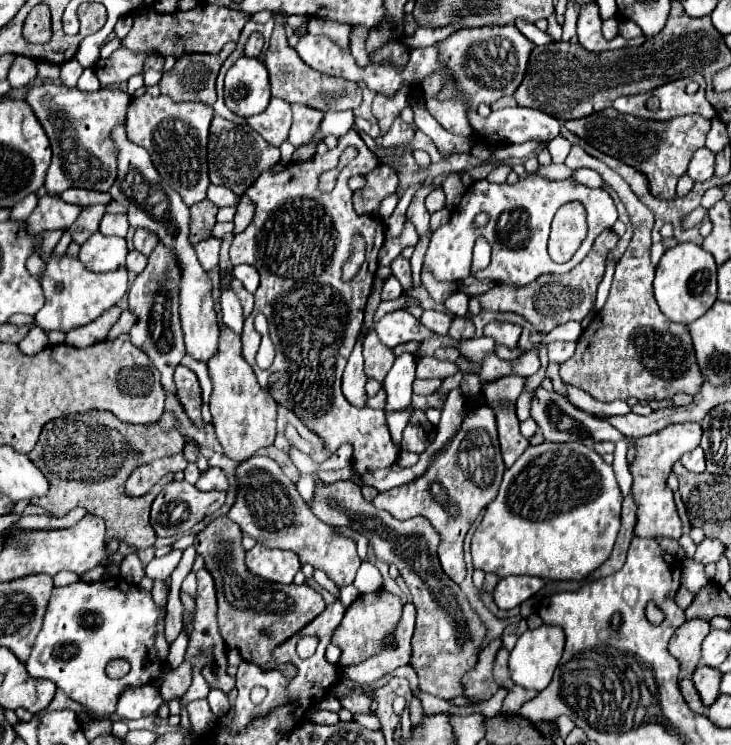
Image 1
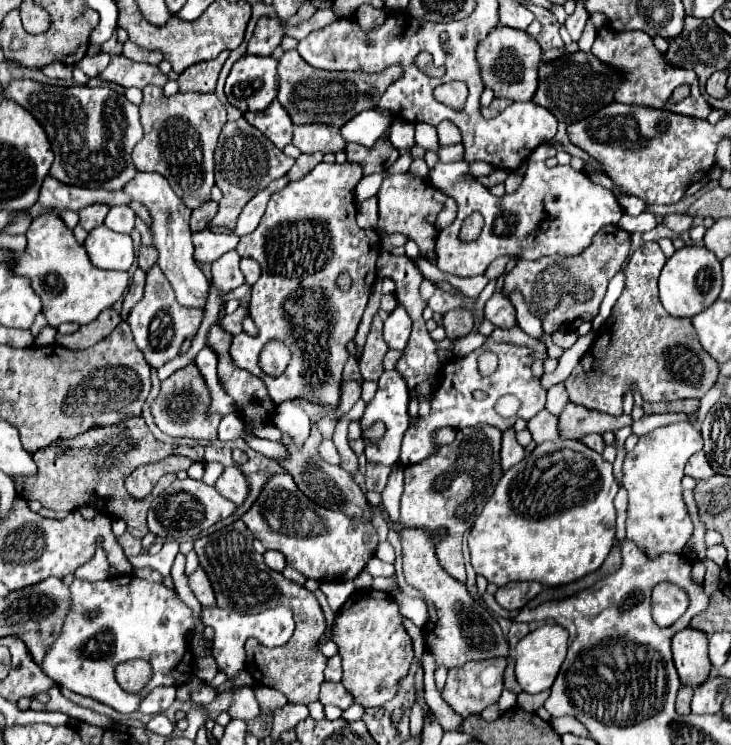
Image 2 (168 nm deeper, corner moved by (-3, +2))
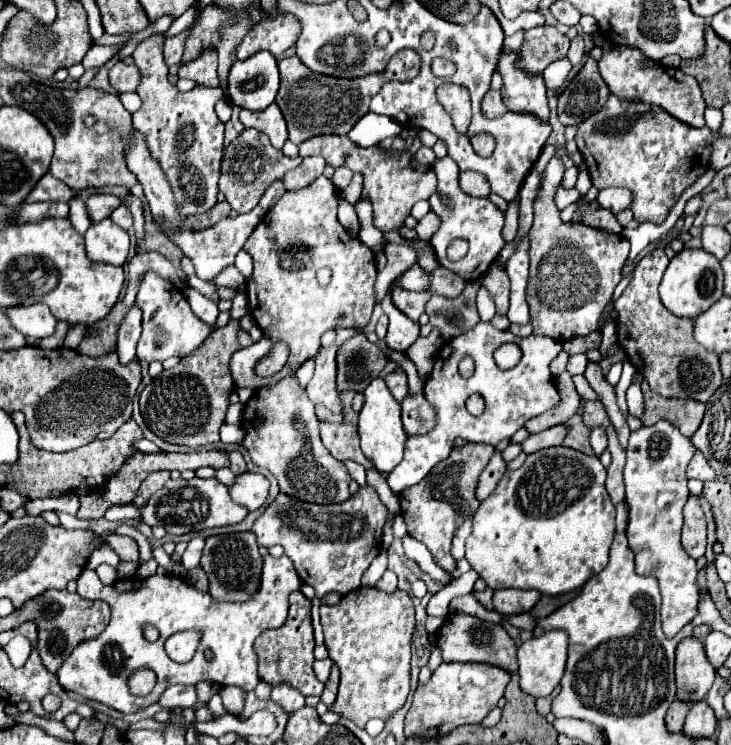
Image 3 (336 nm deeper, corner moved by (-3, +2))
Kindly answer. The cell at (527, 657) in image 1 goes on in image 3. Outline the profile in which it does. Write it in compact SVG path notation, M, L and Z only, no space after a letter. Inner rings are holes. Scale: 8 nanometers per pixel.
M548 631L542 637L532 637L530 641L518 647L518 673L520 689L532 697L548 697L562 679L568 651L566 631Z

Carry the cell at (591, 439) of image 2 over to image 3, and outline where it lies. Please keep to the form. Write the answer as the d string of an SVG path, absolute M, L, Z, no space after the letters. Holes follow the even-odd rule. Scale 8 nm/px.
M584 399L580 401L578 413L576 413L574 417L570 417L568 423L566 423L566 427L568 427L568 437L562 441L562 445L564 445L564 447L578 449L578 451L582 451L582 453L586 453L586 455L594 455L594 451L592 451L592 447L590 447L590 441L588 441L590 429L582 423L582 403L584 403Z

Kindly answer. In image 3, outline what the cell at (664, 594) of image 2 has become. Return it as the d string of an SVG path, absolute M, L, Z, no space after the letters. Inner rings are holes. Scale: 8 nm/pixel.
M666 421L640 427L630 435L626 447L624 501L628 505L628 547L636 555L636 573L658 579L662 593L662 629L668 639L698 615L696 561L680 545L682 507L690 495L686 487L686 467L694 453L692 441Z

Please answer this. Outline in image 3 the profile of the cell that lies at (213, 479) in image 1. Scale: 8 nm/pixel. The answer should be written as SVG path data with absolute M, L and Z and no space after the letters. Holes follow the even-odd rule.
M244 473L236 477L236 483L230 487L230 497L244 505L248 511L256 511L266 503L270 481L258 473Z

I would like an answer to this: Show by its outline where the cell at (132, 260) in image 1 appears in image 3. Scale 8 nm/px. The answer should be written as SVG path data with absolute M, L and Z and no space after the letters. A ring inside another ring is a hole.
M134 305L118 331L118 359L122 365L136 361L136 343L142 331L142 311Z

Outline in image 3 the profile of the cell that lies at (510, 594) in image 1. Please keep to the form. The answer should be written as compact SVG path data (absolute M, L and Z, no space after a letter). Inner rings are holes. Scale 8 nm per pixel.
M500 589L494 591L492 603L494 603L494 611L500 613L502 617L510 617L510 615L518 615L518 613L526 613L530 611L540 599L538 591L518 591L518 589Z

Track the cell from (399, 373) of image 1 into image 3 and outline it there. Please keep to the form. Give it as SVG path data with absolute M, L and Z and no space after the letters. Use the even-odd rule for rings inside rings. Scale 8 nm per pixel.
M374 379L366 389L364 389L364 405L360 411L360 421L358 421L358 431L360 431L360 445L362 453L366 459L372 461L374 469L380 473L390 473L400 461L402 461L402 451L406 443L406 433L402 429L402 419L400 419L400 403L390 395L384 379Z

